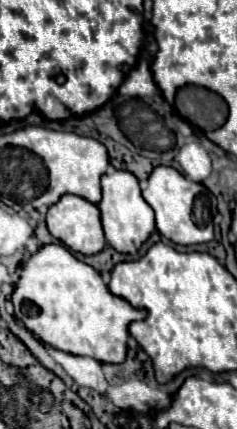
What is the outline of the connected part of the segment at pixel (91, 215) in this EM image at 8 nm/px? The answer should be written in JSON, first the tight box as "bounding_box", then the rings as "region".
{"bounding_box":[47,195,105,255],"region":[[[63,195],[47,211],[49,233],[75,253],[95,255],[105,247],[97,205],[77,195]]]}

